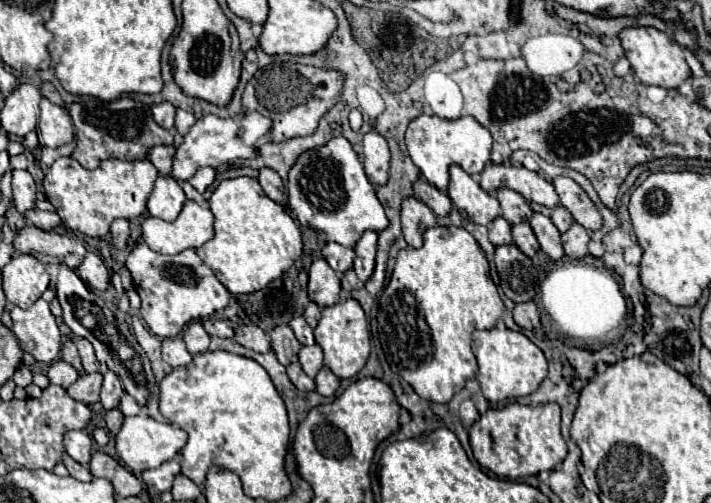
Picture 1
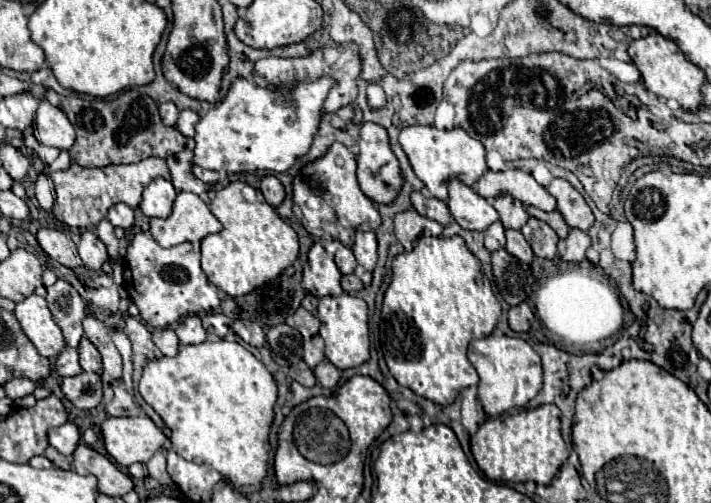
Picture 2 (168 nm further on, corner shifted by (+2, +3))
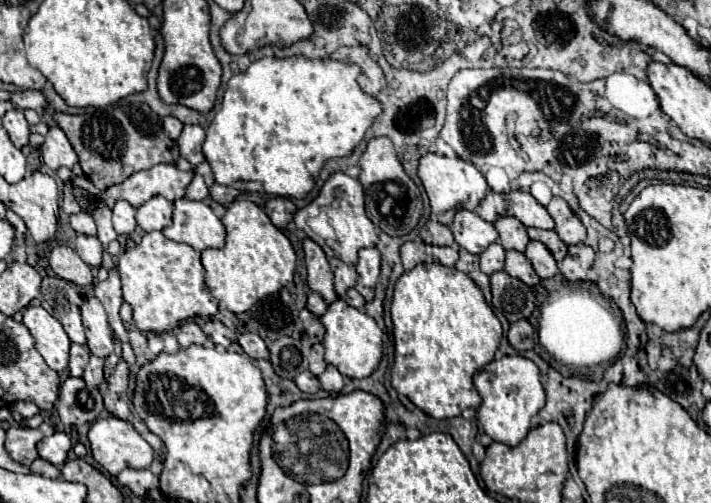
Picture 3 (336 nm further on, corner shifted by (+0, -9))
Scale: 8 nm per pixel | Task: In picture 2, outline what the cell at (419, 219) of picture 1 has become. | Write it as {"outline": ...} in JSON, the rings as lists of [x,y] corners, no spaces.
{"outline":[[[410,208],[396,214],[394,234],[404,250],[410,252],[420,236],[440,236],[442,224],[436,224],[436,220],[428,220],[426,216],[420,216],[414,208]]]}

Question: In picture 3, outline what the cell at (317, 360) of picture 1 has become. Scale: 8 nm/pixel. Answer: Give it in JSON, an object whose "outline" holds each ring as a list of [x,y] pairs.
{"outline":[[[314,344],[312,352],[310,352],[310,372],[320,376],[326,370],[326,360],[324,360],[324,346],[322,344]]]}

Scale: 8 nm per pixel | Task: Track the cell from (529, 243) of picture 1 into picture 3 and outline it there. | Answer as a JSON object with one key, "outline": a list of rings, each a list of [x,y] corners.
{"outline":[[[508,250],[506,252],[506,268],[504,268],[510,276],[522,280],[524,284],[528,286],[536,286],[540,282],[538,274],[534,272],[530,260],[522,254],[522,252],[516,252],[516,250]]]}

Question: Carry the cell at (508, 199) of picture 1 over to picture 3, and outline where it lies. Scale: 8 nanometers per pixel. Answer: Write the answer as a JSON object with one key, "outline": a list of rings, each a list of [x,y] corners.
{"outline":[[[504,216],[504,218],[498,218],[494,226],[498,230],[498,244],[502,244],[504,250],[518,250],[518,252],[526,250],[526,240],[530,238],[522,222],[518,222],[512,216]]]}

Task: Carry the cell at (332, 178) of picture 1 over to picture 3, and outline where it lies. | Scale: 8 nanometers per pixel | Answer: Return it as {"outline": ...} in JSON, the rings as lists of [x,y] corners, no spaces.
{"outline":[[[344,172],[332,174],[332,176],[326,180],[326,184],[322,186],[318,198],[294,214],[296,226],[298,226],[300,230],[304,230],[304,232],[310,236],[310,228],[308,228],[306,220],[312,218],[312,216],[318,216],[318,212],[320,212],[322,208],[328,212],[330,222],[332,222],[332,228],[334,228],[334,234],[336,234],[336,248],[332,248],[332,250],[334,250],[334,256],[340,258],[340,254],[342,254],[342,262],[346,262],[346,264],[356,264],[356,262],[358,262],[358,250],[360,250],[360,248],[370,248],[370,246],[374,246],[374,244],[378,242],[376,228],[374,228],[374,224],[368,220],[368,216],[364,214],[364,192],[362,192],[360,182],[354,180],[354,178],[350,178],[350,176],[344,174]]]}

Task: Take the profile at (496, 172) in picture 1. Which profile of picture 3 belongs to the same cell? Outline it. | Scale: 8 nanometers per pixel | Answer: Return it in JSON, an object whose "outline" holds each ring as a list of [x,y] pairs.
{"outline":[[[514,190],[508,194],[488,192],[486,198],[476,208],[476,214],[486,222],[496,222],[502,216],[514,216],[524,226],[534,226],[540,230],[554,230],[554,220],[544,206],[540,206],[532,194]]]}

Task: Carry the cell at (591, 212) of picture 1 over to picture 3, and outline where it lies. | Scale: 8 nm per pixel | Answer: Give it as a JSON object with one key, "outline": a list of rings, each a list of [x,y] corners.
{"outline":[[[552,198],[552,202],[548,204],[548,212],[550,212],[550,216],[556,222],[554,232],[560,236],[560,240],[566,246],[584,242],[586,228],[584,228],[584,224],[576,218],[576,214],[568,208],[568,204],[562,198]]]}

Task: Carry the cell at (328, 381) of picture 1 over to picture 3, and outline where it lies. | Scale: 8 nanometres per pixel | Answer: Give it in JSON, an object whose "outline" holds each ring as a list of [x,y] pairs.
{"outline":[[[328,366],[326,372],[324,372],[318,380],[320,380],[322,388],[324,388],[326,392],[330,392],[330,394],[338,394],[338,392],[342,390],[342,386],[344,386],[344,376],[342,376],[342,374],[338,372],[338,368],[334,368],[334,366]]]}

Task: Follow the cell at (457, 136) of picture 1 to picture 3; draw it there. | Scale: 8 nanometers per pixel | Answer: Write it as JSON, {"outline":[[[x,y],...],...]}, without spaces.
{"outline":[[[428,152],[426,156],[420,158],[418,176],[424,184],[428,198],[430,198],[432,214],[438,218],[440,224],[446,224],[446,226],[452,224],[452,218],[458,212],[456,208],[476,210],[476,206],[480,204],[480,200],[488,192],[488,184],[484,180],[484,176],[478,172],[478,168],[462,158],[446,158],[446,156],[438,156],[438,154]]]}

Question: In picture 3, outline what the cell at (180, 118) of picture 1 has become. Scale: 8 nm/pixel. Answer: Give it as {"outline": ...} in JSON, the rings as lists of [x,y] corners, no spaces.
{"outline":[[[186,124],[176,142],[178,142],[178,148],[180,148],[180,156],[186,158],[192,164],[192,170],[196,170],[196,166],[200,162],[204,162],[204,152],[202,152],[204,130],[200,126]]]}

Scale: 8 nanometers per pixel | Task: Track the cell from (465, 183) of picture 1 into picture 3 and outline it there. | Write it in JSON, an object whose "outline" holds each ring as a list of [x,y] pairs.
{"outline":[[[464,208],[456,212],[450,230],[458,246],[468,250],[470,254],[482,254],[490,244],[498,240],[498,232],[494,224],[482,220],[476,212]]]}

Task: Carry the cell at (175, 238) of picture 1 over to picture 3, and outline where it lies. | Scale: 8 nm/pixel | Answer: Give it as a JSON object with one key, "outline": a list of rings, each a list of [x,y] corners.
{"outline":[[[180,198],[174,202],[172,226],[162,230],[172,242],[182,242],[202,252],[206,248],[222,248],[226,242],[226,228],[214,210],[198,200]]]}

